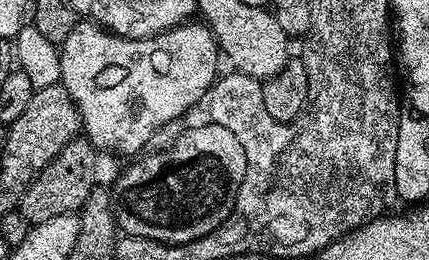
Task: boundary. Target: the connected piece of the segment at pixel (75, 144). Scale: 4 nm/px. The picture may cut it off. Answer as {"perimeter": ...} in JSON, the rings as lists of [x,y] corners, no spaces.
{"perimeter":[[[75,138],[68,142],[68,146],[64,146],[58,157],[28,186],[20,205],[22,217],[30,221],[31,225],[36,225],[77,213],[96,186],[94,156],[96,157],[96,149],[89,140]]]}

